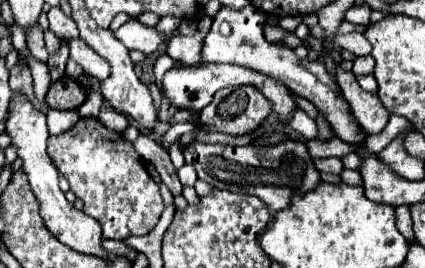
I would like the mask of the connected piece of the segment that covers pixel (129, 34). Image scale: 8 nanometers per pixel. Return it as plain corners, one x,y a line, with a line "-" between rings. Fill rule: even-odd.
131,19
123,27
119,27
119,31
115,31
113,35
119,41
125,41
129,49
137,49
137,51
143,51
149,55
149,53
157,51
161,43
169,41
177,33
179,31
173,31
171,35
161,35
157,29
149,29
149,27
141,25
137,19

